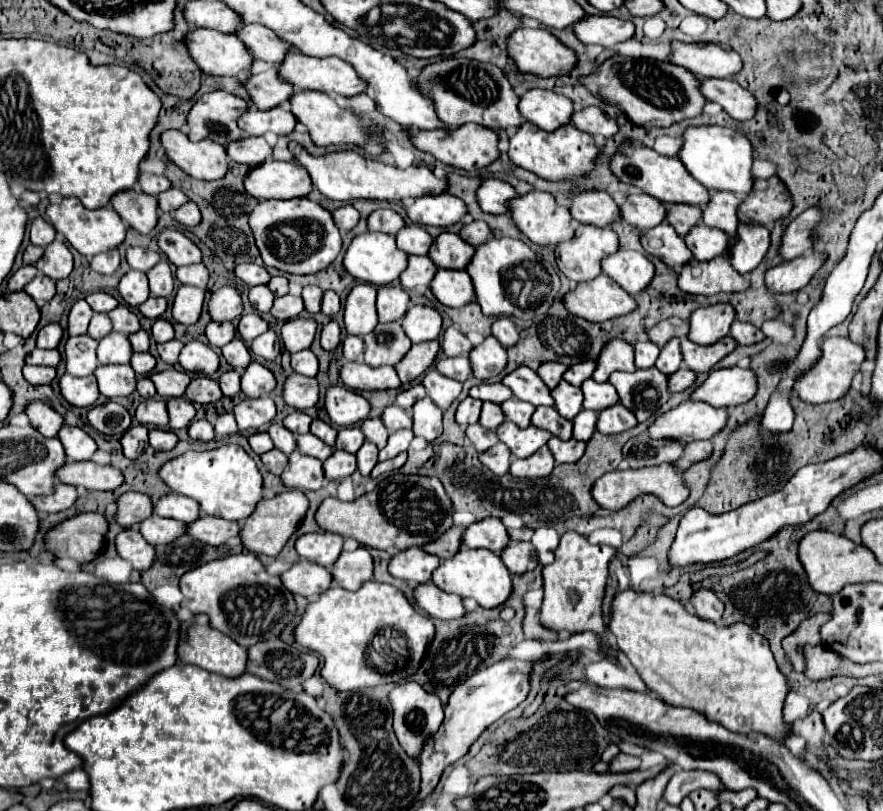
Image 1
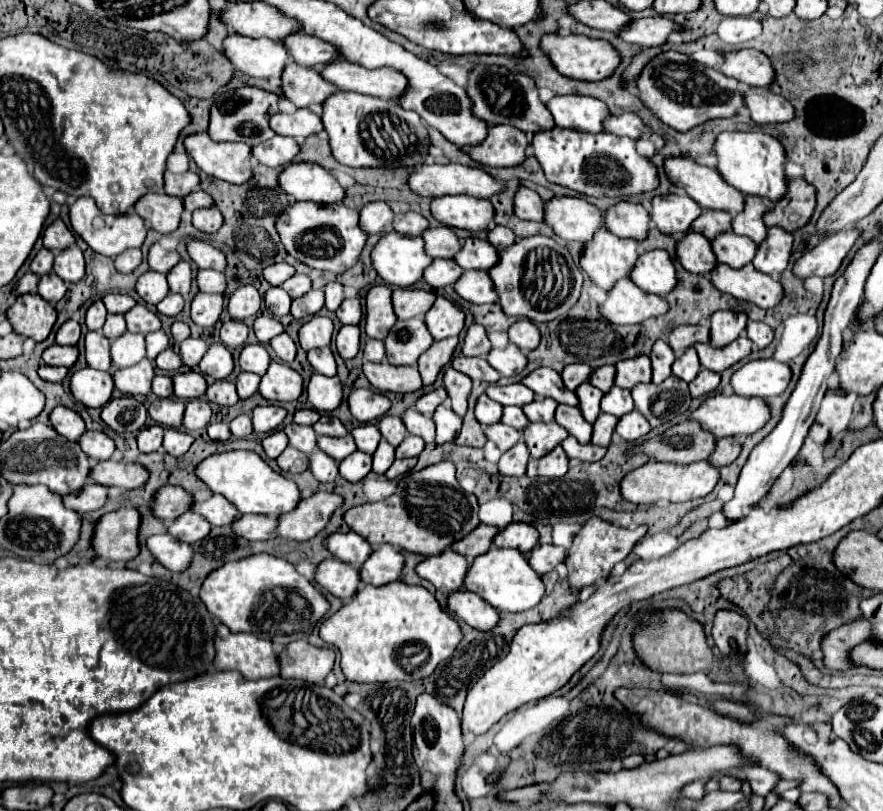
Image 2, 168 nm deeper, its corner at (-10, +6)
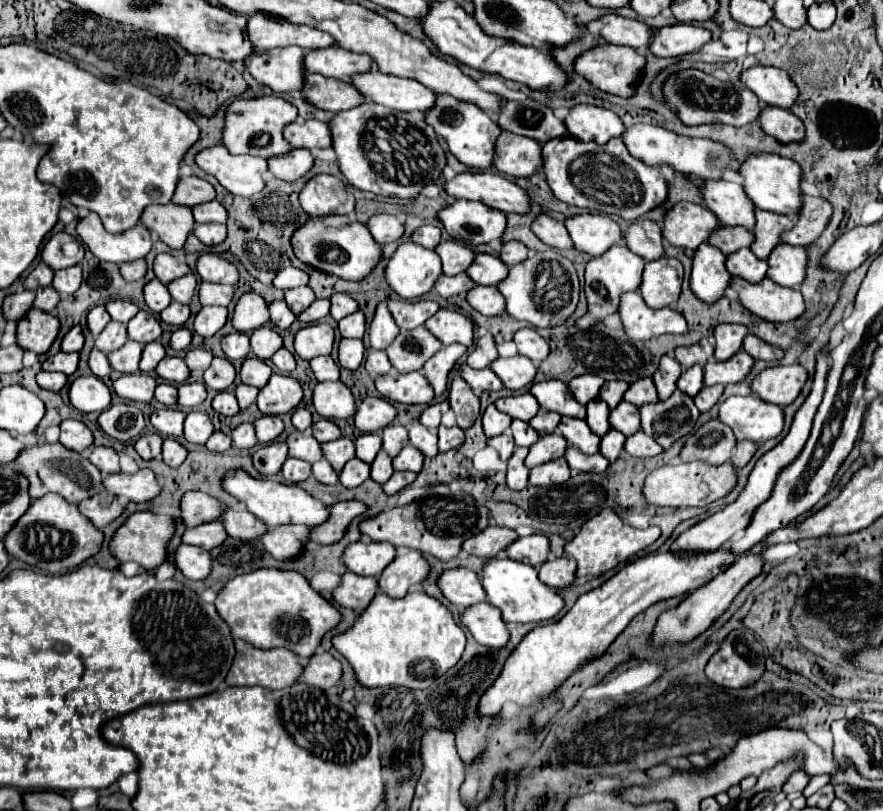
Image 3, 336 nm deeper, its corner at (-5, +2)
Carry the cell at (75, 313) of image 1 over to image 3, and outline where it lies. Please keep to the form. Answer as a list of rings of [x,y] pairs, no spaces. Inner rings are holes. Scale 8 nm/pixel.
[[[97,306],[97,308],[93,308],[93,310],[89,312],[89,316],[87,316],[87,326],[89,326],[93,338],[97,338],[109,322],[111,322],[111,316],[107,314],[105,306]]]

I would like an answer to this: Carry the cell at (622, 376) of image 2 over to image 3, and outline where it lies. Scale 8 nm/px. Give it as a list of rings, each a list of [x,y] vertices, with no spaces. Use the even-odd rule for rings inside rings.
[[[641,378],[635,384],[629,386],[629,390],[625,392],[625,400],[635,404],[635,406],[643,406],[643,404],[651,404],[651,402],[659,402],[655,384],[651,378]]]

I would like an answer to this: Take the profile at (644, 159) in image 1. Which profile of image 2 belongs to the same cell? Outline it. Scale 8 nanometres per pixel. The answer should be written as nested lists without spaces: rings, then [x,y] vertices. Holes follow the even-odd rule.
[[[670,156],[664,160],[668,180],[682,188],[704,210],[728,210],[732,216],[742,212],[744,194],[722,182],[722,176],[690,158]]]

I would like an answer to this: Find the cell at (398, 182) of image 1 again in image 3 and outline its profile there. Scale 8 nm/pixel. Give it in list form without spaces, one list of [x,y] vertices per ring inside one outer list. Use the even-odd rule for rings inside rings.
[[[463,172],[445,184],[445,190],[453,198],[477,200],[505,214],[529,214],[531,196],[515,182],[491,172]]]

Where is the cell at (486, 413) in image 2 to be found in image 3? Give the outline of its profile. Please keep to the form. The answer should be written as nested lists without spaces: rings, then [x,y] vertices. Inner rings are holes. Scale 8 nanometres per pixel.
[[[493,404],[487,406],[487,410],[483,414],[483,430],[485,430],[487,438],[493,438],[493,436],[499,436],[499,434],[507,432],[509,426],[511,426],[511,420],[513,420],[511,416],[503,414]]]

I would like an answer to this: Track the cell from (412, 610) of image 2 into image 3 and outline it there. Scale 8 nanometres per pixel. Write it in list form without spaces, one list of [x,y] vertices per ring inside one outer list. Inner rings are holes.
[[[379,592],[369,608],[357,618],[355,626],[333,638],[333,646],[349,660],[357,680],[363,686],[405,686],[413,690],[429,688],[431,682],[453,668],[465,650],[465,632],[453,620],[453,614],[437,600],[425,592],[413,592],[405,598],[389,598]]]

